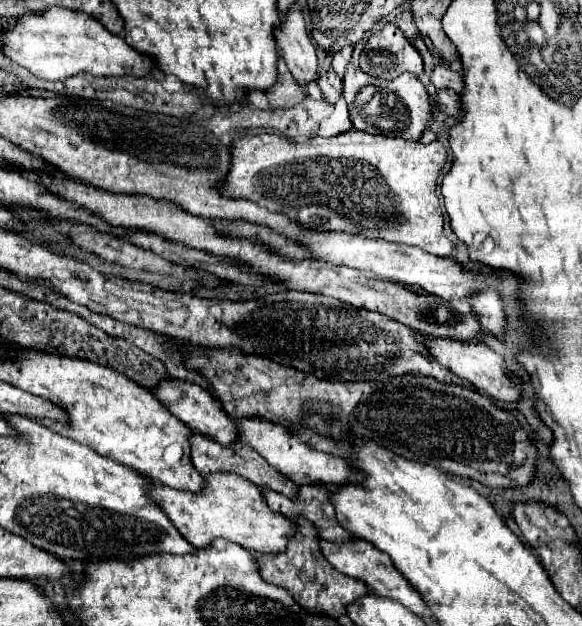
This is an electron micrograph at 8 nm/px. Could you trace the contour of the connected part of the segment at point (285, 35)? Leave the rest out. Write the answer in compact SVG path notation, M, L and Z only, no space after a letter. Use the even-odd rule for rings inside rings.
M299 4L291 6L291 10L287 12L287 18L283 20L275 36L289 72L293 74L295 82L301 86L303 94L307 94L307 84L319 78L319 64L317 64L315 46L311 44L305 32L303 12Z

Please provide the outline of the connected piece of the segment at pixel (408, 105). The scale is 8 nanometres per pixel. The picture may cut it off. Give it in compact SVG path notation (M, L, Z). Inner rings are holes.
M349 64L343 78L343 98L347 102L353 128L359 132L401 136L405 140L421 140L421 136L429 130L433 120L435 102L427 94L421 80L407 72L395 80L379 80L367 76L357 66Z

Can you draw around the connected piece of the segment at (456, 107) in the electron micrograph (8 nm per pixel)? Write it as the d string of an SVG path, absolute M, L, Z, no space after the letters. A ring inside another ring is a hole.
M439 90L437 106L451 118L455 118L455 120L461 118L461 96L455 94L453 90Z

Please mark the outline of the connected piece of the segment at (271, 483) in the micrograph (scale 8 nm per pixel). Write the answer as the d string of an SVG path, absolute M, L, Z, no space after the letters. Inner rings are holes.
M191 434L191 462L195 466L195 470L205 478L209 474L215 474L215 472L235 472L243 478L247 478L249 482L257 484L257 486L263 486L263 488L271 488L271 490L277 490L277 492L283 492L285 496L293 498L297 494L297 486L293 482L289 482L287 478L283 478L283 474L275 472L267 460L253 448L249 448L247 444L243 442L233 442L229 446L223 446L215 440L211 440L209 436L203 436L203 434Z

